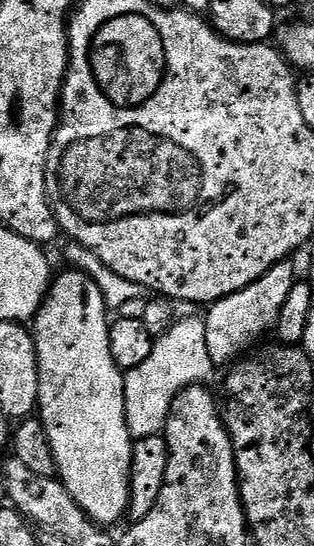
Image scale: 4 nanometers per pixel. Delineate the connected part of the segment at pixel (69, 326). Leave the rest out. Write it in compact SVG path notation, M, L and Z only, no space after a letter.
M63 270L58 278L56 275L52 279L49 292L31 326L37 344L39 417L55 456L56 477L86 517L109 528L112 522L126 517L129 506L129 470L133 466L134 439L129 436L125 415L125 374L111 356L111 318L107 316L109 314L99 286L81 270Z

